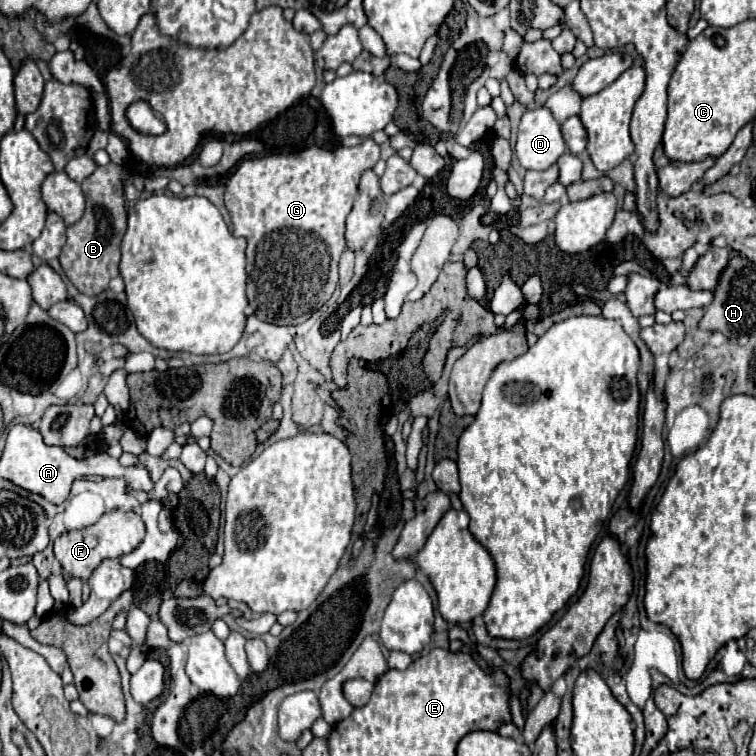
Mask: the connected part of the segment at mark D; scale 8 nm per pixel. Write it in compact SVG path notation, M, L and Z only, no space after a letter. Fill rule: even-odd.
M547 107L529 109L523 115L515 153L525 169L539 171L549 169L563 153L567 153L561 125L555 121Z

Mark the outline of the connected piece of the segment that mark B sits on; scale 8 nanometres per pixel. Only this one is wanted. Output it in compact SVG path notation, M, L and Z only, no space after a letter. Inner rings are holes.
M109 163L105 167L97 167L81 185L87 199L85 213L81 221L67 227L67 243L61 249L59 261L65 275L83 295L99 295L109 287L109 281L119 275L119 259L121 259L121 239L127 229L127 213L125 199L121 187L121 167Z

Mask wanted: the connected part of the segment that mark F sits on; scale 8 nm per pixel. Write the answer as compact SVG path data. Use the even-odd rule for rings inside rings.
M107 511L101 515L101 519L95 525L59 535L53 543L53 551L55 551L55 559L61 563L63 571L69 577L89 579L93 569L103 559L119 559L121 555L131 553L143 541L143 537L145 537L145 525L141 515L133 511Z

